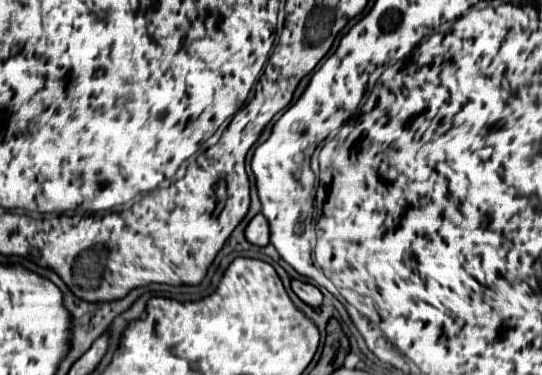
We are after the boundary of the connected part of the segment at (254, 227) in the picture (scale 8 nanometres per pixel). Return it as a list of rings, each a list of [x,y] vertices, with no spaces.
[[[257,214],[245,228],[245,238],[251,242],[251,244],[257,244],[257,246],[265,246],[269,244],[269,224],[265,220],[263,214]]]

